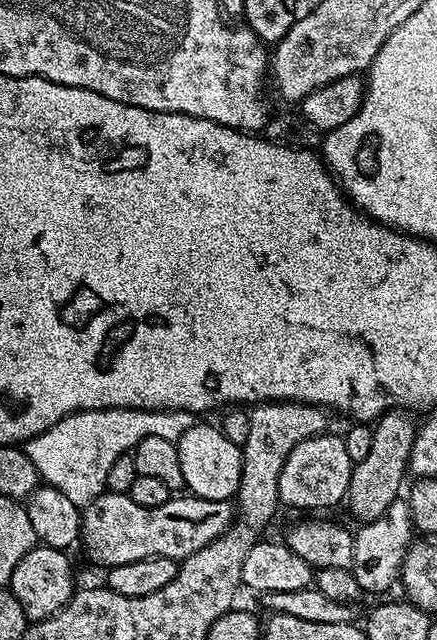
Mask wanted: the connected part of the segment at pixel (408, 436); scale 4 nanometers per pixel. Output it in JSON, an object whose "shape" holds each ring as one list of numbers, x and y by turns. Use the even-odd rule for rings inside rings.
{"shape":[[392,409,379,418,373,428,370,453,366,459,352,466,346,506,357,517,357,522,373,521,386,515,390,506,397,504,399,497,396,496,399,495,400,488,401,493,405,488,404,477,408,473,408,460,418,428,417,422,412,422,408,417,411,417,409,410]]}

